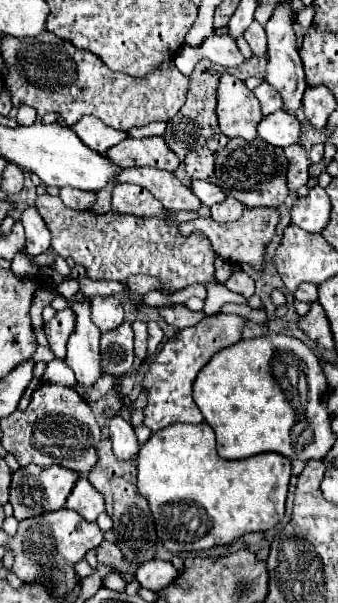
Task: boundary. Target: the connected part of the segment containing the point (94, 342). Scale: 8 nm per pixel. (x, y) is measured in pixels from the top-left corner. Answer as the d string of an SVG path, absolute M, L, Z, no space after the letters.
M90 301L74 303L72 311L76 313L76 329L68 339L68 355L64 361L76 375L76 389L82 393L82 399L92 405L92 401L84 393L102 375L98 349L100 329L90 321Z

